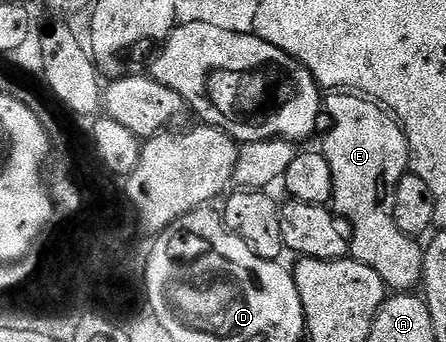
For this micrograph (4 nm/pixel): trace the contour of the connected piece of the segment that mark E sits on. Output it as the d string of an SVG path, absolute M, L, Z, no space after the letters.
M341 90L324 101L323 112L326 117L333 119L333 125L325 136L325 148L323 154L327 158L327 166L331 166L331 178L333 179L332 207L336 215L347 225L351 235L348 237L349 256L358 260L363 266L371 266L375 274L384 282L386 289L397 294L409 294L413 288L422 283L423 262L425 253L422 245L414 237L403 234L399 226L395 226L393 217L393 203L395 202L395 190L399 182L410 171L409 143L400 124L386 109L382 108L376 100L370 100L360 94L350 94Z

